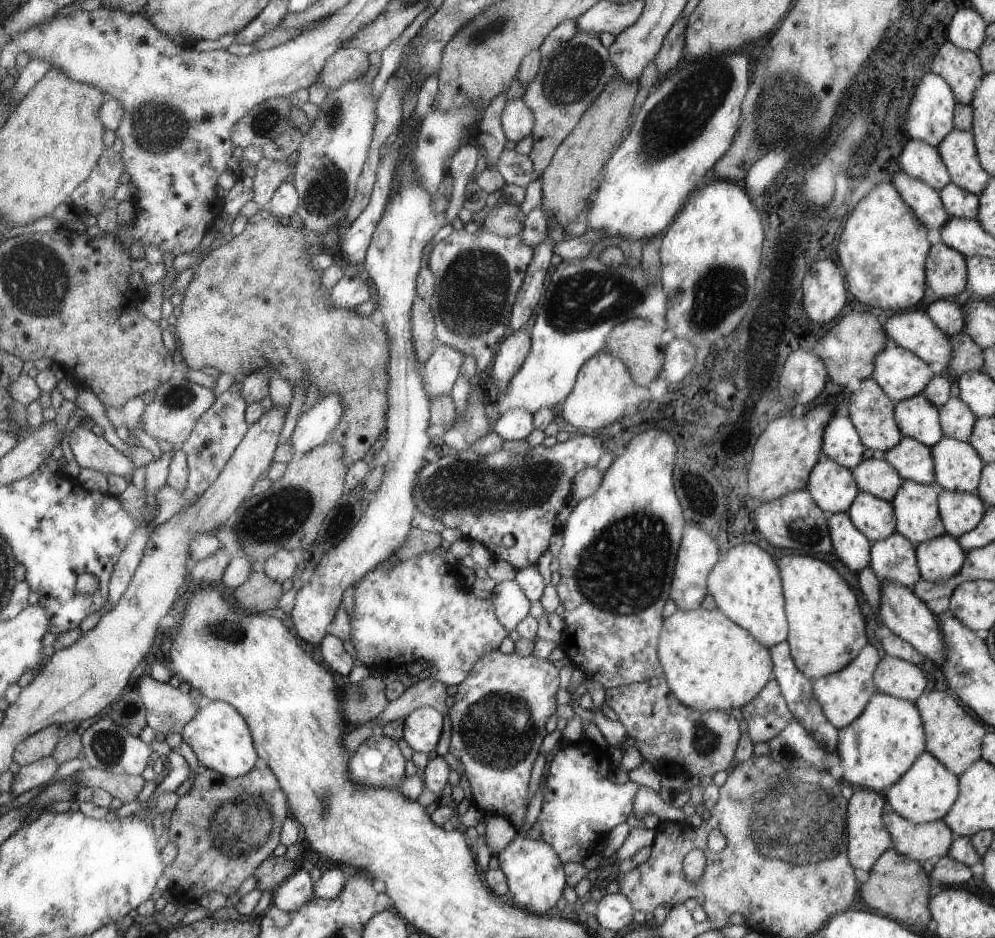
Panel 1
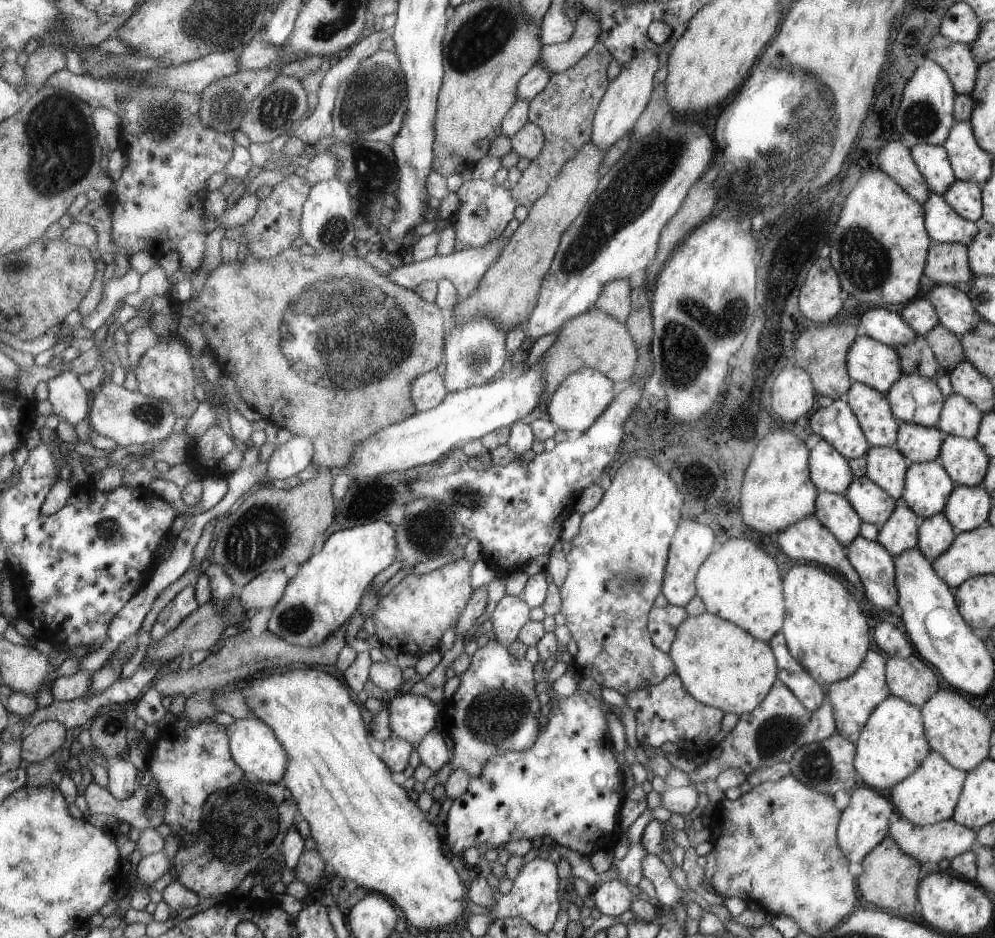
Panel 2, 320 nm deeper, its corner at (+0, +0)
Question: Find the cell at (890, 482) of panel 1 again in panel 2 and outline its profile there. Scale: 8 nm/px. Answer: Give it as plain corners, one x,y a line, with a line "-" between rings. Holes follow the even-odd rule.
873,447
865,455
865,478
879,486
892,498
901,496
903,480
912,463
894,447

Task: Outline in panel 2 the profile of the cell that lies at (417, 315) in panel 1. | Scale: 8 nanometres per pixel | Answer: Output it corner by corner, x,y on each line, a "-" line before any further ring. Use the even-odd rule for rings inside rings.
296,247
283,250
276,257
255,258
251,252
246,252
242,261
237,258
232,261
221,260
220,264
207,272
207,278
197,296
191,296
187,301
177,304
177,314
183,317
200,317
201,331
205,339
205,347
213,352
215,364
221,372
225,372
234,384
241,400
252,411
259,413
267,422
277,428
287,429
292,436
305,436
313,444
313,467
333,469
342,472
349,466
353,458
353,450
361,446
365,438
371,438
380,433
385,426
412,417
417,412
411,400
411,390
416,379
421,374
433,370
443,352
443,316
435,302
425,302
413,290
399,287
389,282
384,274
377,272
364,258
359,258
350,249
346,251
321,252
312,256
304,255

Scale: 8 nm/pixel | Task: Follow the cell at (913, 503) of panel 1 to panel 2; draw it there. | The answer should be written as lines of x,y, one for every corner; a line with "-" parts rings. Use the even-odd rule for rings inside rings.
937,458
931,460
931,462
913,463
910,466
908,475
905,478
904,498
900,500
905,502
905,506
907,506
919,520
927,519
943,512
945,502
948,501
954,489
955,484
949,478
944,468
941,467
940,460

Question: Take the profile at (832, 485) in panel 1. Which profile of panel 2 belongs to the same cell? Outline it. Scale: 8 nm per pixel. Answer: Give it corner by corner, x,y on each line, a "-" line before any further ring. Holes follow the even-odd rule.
819,440
809,454
809,475
817,492
843,495
855,480
847,462
831,444

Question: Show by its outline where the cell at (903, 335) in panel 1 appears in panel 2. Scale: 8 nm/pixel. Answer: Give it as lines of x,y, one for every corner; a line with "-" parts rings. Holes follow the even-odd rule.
869,307
859,316
857,325
866,337
893,348
903,346
917,336
894,308

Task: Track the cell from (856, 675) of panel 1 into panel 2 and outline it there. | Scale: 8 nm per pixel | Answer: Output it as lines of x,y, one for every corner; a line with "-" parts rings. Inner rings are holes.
867,650
859,668
855,673
850,674
843,680
824,686
828,701
833,709
833,718
836,723
835,732
844,736
846,739
855,744
860,736
861,729
867,720
871,711
882,701
887,698
887,685
885,684
885,665
883,656
875,650

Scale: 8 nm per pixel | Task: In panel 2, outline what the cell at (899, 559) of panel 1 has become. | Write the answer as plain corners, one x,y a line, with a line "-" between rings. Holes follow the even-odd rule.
899,500
895,512
881,529
878,530
876,542
883,546
893,559
905,550
915,548
919,541
919,519

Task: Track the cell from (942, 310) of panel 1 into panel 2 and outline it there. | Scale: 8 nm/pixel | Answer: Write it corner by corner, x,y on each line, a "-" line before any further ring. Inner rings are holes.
917,298
898,311
901,318
909,324
909,328
917,335
924,336
929,330
940,324
936,308
927,298

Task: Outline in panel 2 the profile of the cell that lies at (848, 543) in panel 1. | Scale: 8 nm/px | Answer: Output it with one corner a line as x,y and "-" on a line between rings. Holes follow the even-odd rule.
818,492
816,500
815,518
828,528
839,540
841,546
849,548
849,545
860,534
860,516
853,510
847,499
842,494
829,494

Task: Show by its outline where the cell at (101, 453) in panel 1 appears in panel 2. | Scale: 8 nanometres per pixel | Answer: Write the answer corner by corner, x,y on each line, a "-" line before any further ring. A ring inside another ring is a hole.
61,372
48,382
51,386
49,402
61,420
67,420
76,426
87,414
90,416
87,390
75,372

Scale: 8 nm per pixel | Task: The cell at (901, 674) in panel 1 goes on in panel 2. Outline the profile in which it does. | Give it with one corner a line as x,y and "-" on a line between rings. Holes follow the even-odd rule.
915,656
889,657
884,671
892,695
913,706
924,705
937,690
935,674

